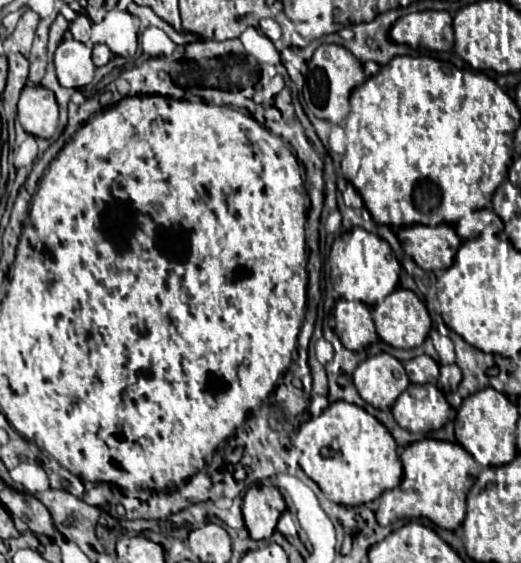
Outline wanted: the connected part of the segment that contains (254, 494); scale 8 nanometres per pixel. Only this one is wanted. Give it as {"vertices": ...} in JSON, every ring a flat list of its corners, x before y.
{"vertices":[[254,484,242,504,242,514,246,528,254,540,266,540,274,534,276,522,280,514,284,512,286,502,278,488,274,486,264,486,264,484]]}

